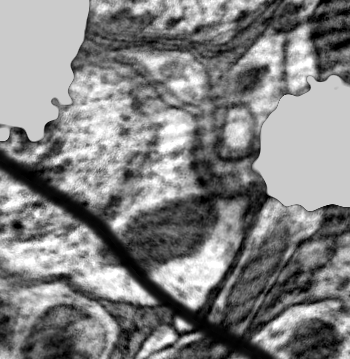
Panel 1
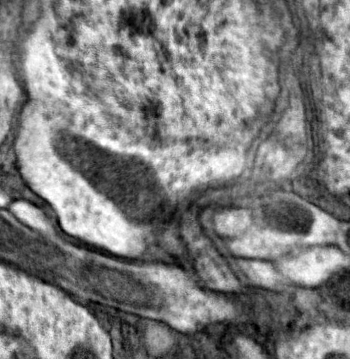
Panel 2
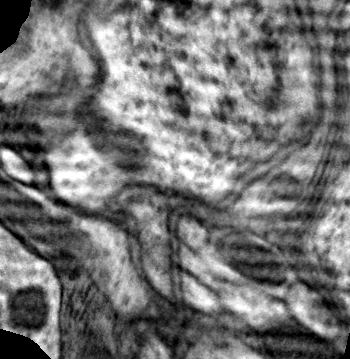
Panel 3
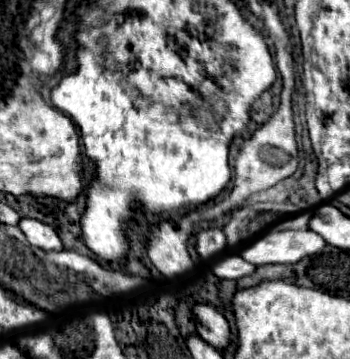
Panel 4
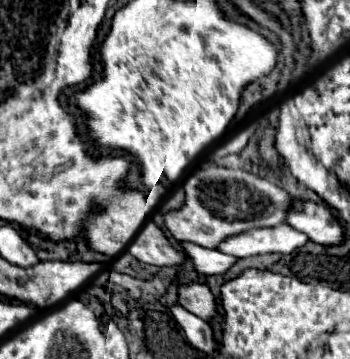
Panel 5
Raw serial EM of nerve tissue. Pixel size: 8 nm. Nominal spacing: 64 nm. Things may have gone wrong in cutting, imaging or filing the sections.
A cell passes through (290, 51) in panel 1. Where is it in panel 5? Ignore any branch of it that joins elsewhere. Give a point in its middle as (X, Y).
(282, 239)

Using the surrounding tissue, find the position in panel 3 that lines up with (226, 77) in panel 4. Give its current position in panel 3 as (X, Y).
(265, 93)

